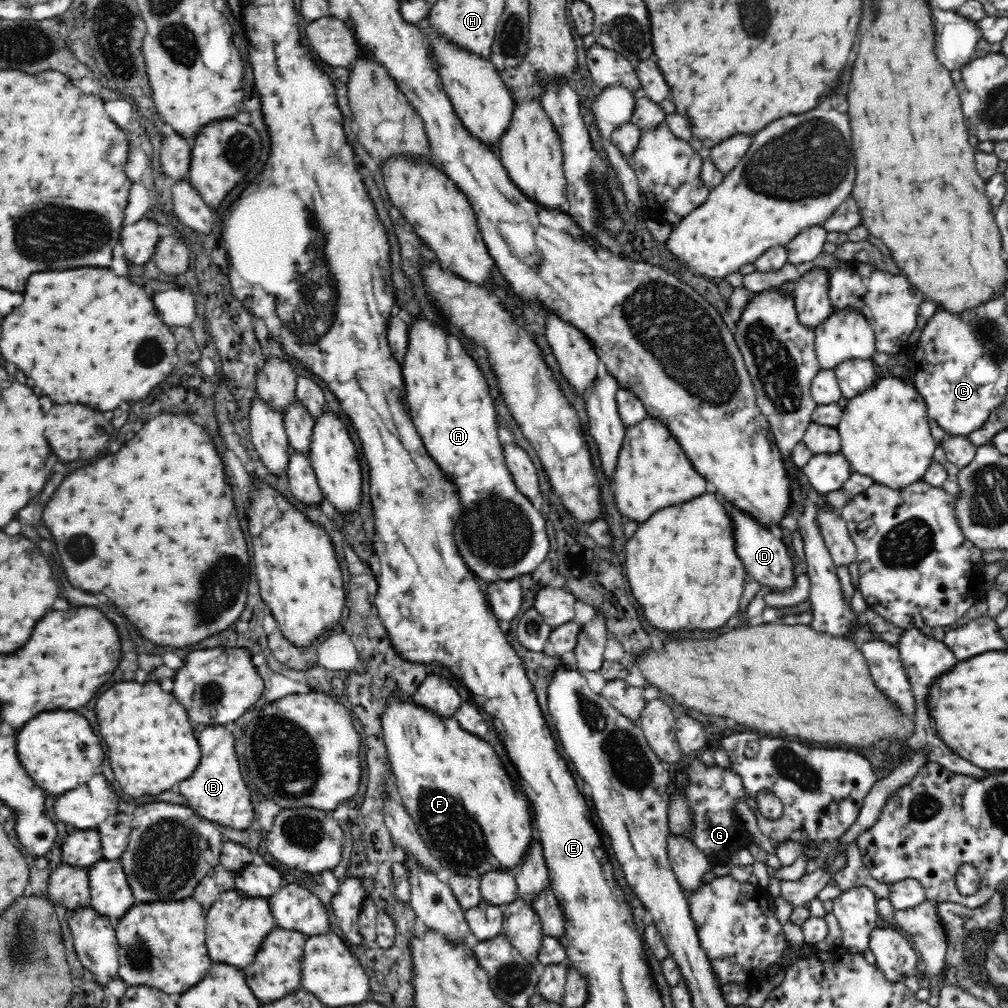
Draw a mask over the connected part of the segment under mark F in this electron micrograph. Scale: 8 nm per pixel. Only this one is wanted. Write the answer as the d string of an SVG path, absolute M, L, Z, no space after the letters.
M390 694L390 698L388 698L386 710L384 710L384 714L382 714L382 730L389 764L393 771L392 776L395 786L400 793L401 800L408 814L416 823L420 836L424 839L428 849L430 849L430 853L440 862L441 868L462 875L469 874L470 876L481 877L483 874L486 874L486 872L490 872L490 870L504 869L513 871L513 869L526 858L528 848L530 848L530 842L533 840L532 810L530 810L531 807L528 805L528 799L526 800L526 798L524 798L524 792L520 788L514 787L514 784L510 781L510 777L506 773L505 767L500 761L500 757L498 757L494 748L489 743L480 736L462 730L459 727L459 722L457 722L453 716L450 716L450 718L441 718L441 716L432 712L429 708L422 708L419 704L414 704L411 702L411 698L401 700L397 694Z

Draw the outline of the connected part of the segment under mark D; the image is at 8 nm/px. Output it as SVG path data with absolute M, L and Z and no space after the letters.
M725 504L729 516L733 519L734 539L736 539L736 553L742 561L745 571L762 586L769 586L771 592L790 590L796 582L794 573L795 562L792 561L793 549L784 544L777 531L766 529L758 521L746 515L742 510L734 509Z

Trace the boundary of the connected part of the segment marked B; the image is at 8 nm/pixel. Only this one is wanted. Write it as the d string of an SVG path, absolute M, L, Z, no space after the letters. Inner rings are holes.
M210 726L204 732L198 734L198 742L200 742L200 750L202 750L202 762L196 768L196 772L192 774L192 778L180 782L180 794L190 802L188 806L194 812L198 812L200 816L208 818L208 821L212 820L212 822L224 824L224 826L221 826L223 829L226 826L230 826L234 830L250 828L252 822L254 822L254 810L252 810L252 802L250 802L250 790L246 788L242 772L240 772L240 766L238 766L238 756L236 756L236 750L234 750L232 732L228 732L224 726Z

